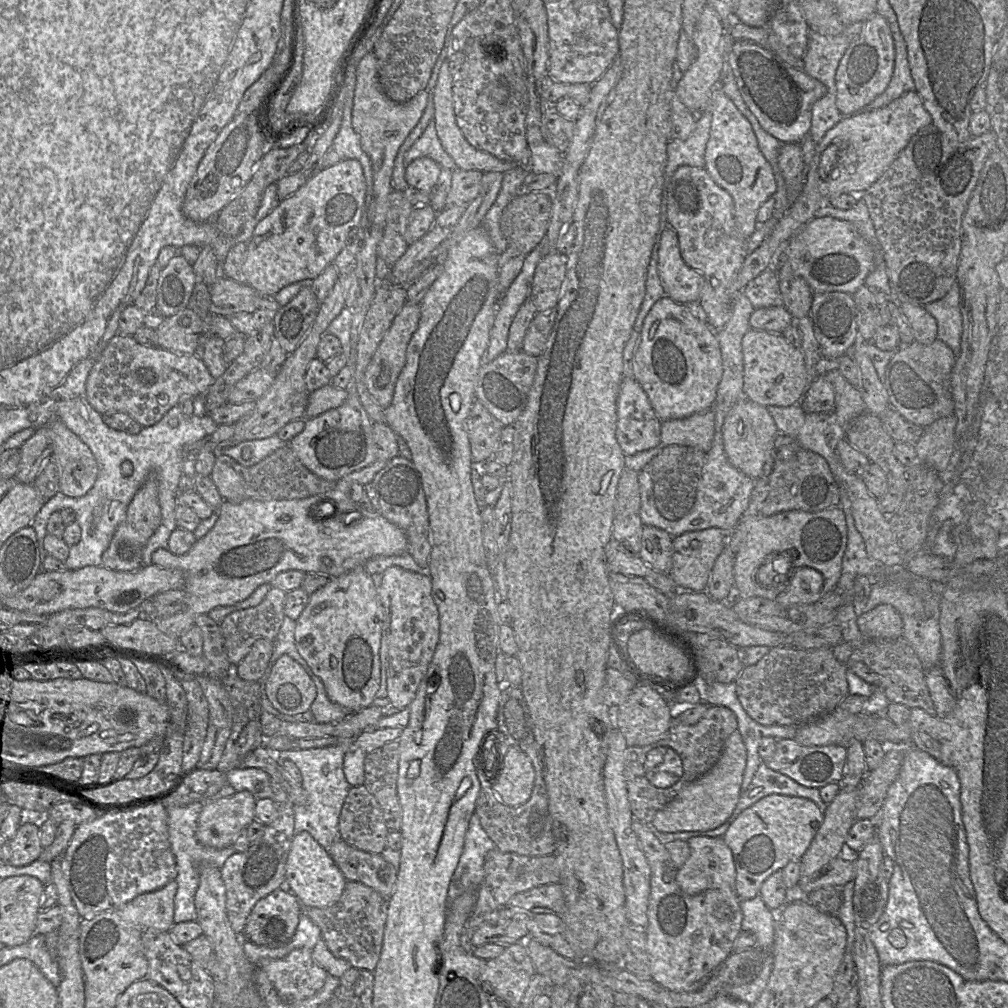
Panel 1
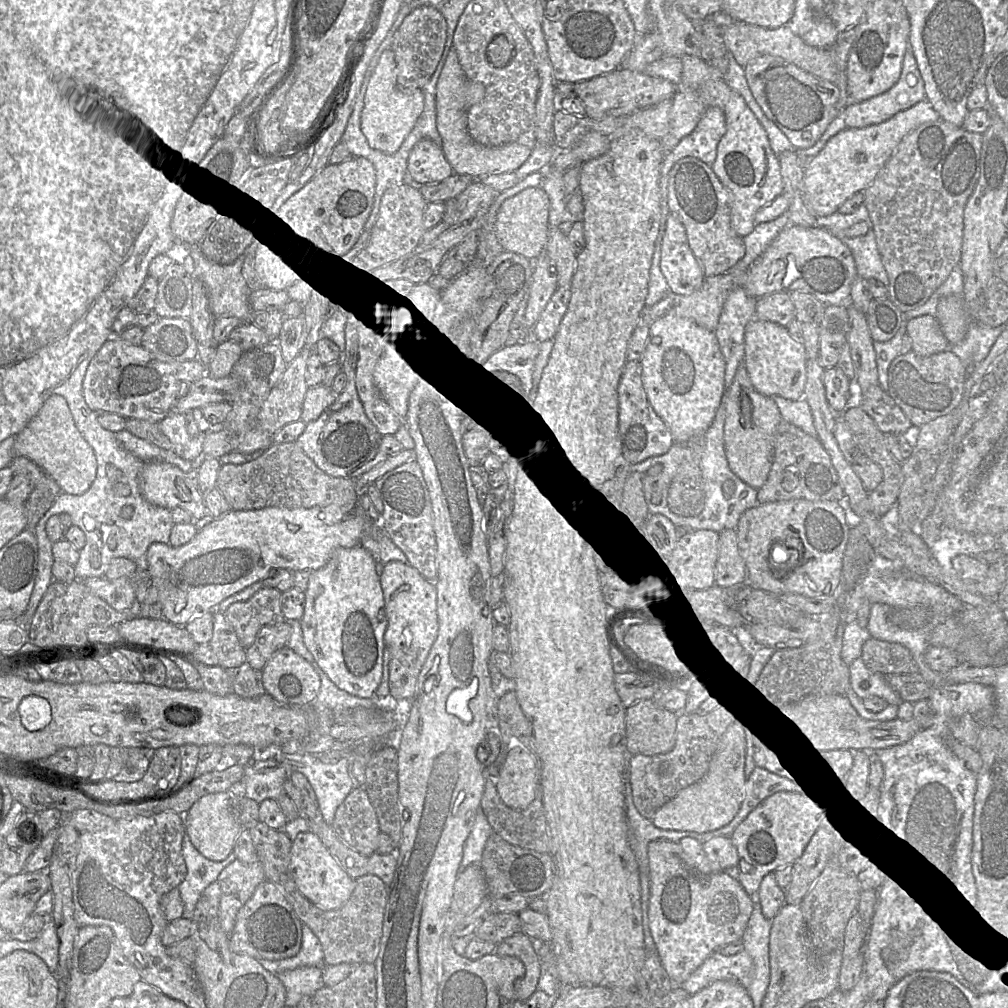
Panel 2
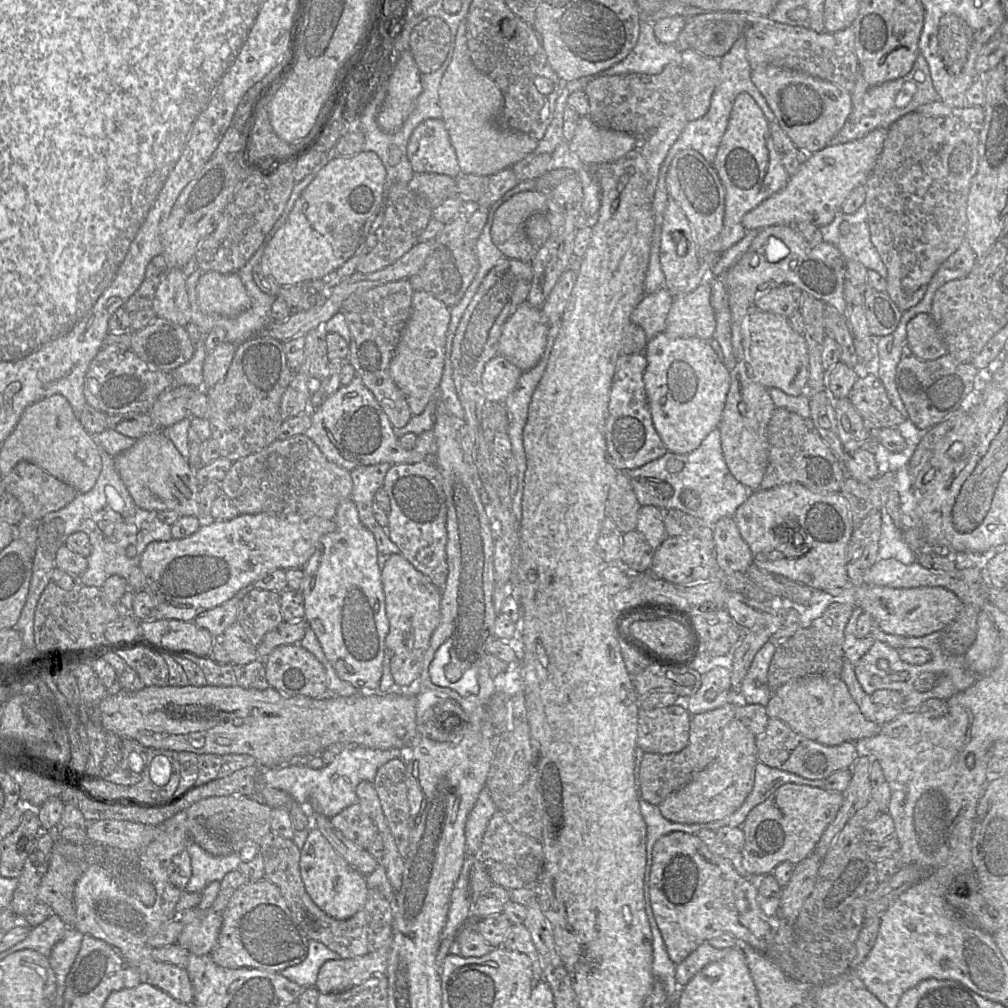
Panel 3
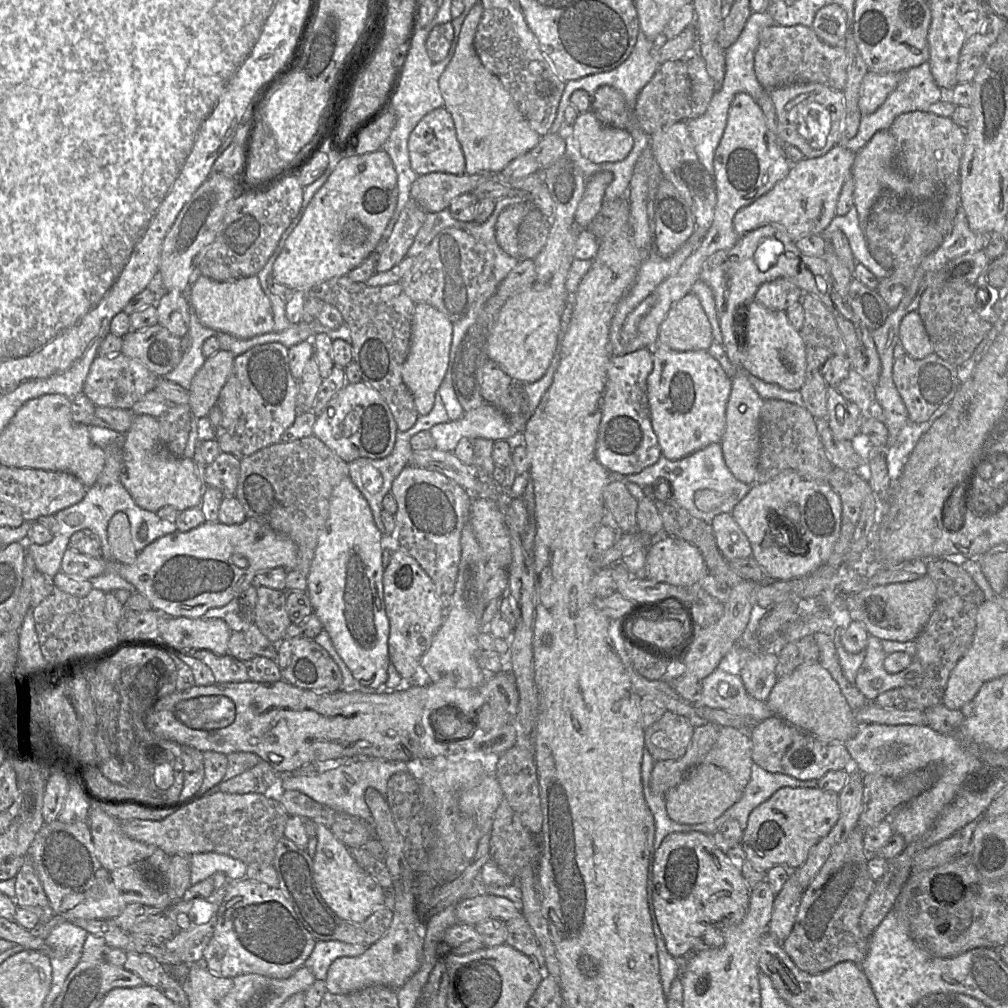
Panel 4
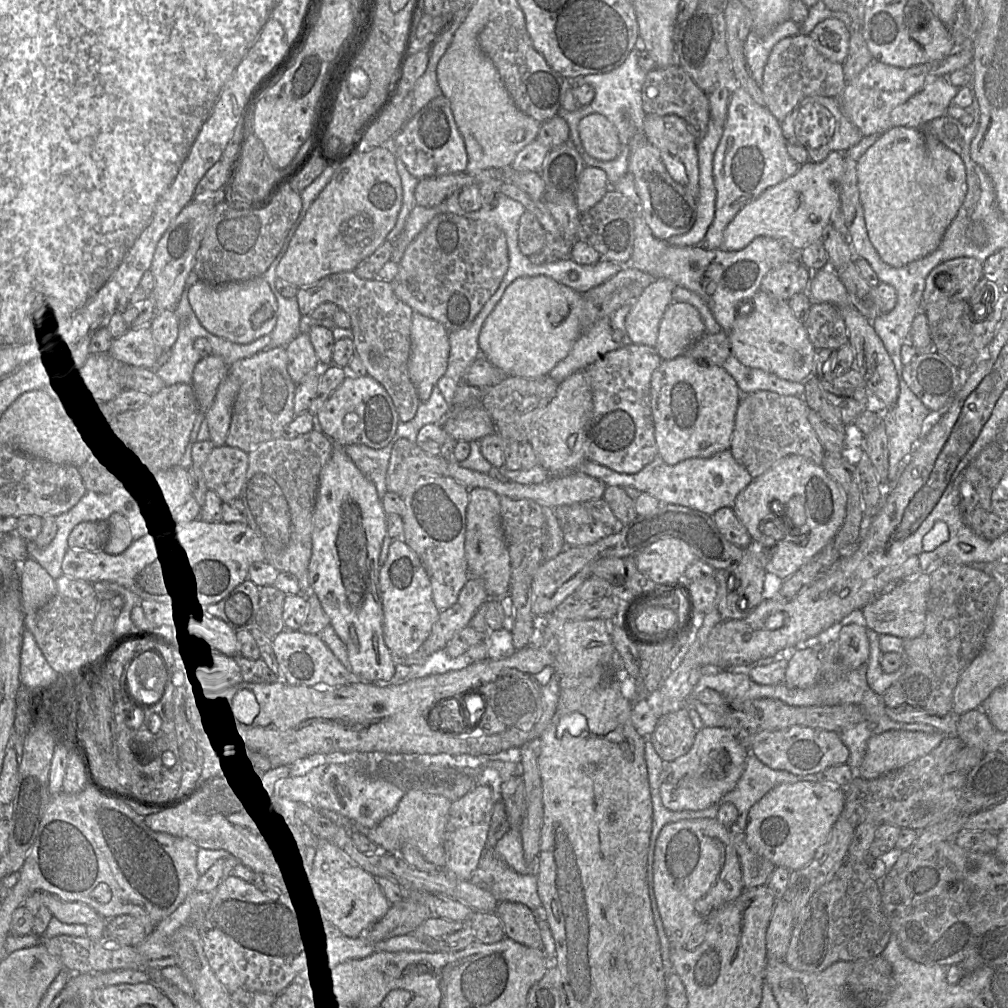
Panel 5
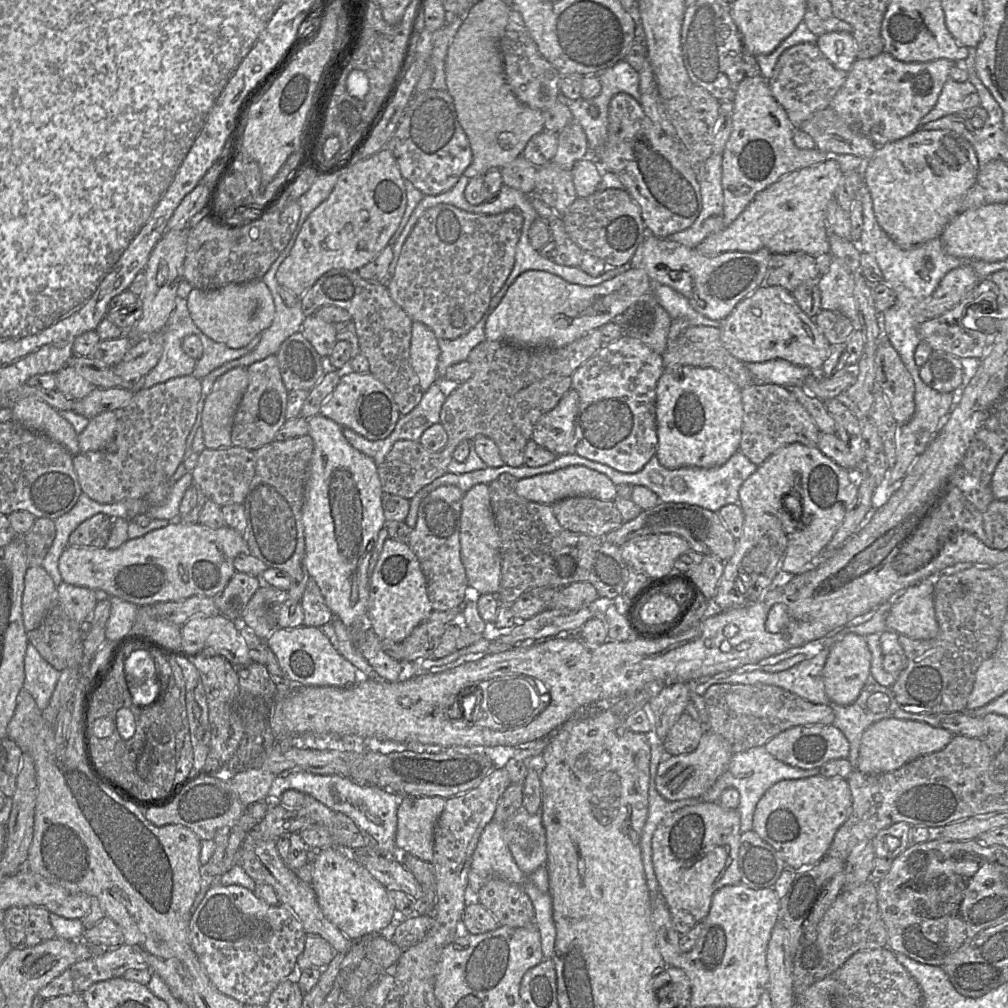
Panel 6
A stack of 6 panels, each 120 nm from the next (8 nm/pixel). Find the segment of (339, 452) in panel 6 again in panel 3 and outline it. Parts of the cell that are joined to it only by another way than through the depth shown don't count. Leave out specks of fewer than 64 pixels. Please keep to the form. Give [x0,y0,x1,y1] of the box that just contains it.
[301,499,389,693]

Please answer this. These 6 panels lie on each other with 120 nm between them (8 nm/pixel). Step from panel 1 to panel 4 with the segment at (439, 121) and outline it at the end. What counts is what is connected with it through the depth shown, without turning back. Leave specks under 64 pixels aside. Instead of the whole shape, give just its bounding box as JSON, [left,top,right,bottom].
[439,2,541,174]

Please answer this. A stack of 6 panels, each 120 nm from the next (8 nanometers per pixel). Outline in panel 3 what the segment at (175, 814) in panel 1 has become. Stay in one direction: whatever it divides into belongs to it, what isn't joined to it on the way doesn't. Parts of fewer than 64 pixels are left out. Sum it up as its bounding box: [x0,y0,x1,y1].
[185,840,240,893]

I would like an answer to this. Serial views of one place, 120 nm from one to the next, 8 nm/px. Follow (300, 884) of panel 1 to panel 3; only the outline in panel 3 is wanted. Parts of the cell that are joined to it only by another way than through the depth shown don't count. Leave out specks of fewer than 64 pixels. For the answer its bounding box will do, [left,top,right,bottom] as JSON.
[299,826,369,920]

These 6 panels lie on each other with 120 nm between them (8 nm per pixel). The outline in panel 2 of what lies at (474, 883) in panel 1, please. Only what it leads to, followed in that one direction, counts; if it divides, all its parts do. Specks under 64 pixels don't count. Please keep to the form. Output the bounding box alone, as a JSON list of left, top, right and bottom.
[458,808,494,876]

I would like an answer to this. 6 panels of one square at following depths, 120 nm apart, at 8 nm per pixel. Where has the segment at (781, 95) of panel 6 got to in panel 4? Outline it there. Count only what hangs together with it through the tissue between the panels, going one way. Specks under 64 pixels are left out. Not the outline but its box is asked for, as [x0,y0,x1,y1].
[754,24,847,91]

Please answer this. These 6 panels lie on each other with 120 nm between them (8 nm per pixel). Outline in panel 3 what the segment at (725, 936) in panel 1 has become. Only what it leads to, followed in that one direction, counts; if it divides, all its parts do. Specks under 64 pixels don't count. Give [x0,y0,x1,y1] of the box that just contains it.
[649,832,801,980]

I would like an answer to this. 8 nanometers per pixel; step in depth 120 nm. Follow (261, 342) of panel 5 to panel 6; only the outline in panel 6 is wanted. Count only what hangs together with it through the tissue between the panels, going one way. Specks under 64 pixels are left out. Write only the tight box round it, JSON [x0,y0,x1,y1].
[191,330,261,380]

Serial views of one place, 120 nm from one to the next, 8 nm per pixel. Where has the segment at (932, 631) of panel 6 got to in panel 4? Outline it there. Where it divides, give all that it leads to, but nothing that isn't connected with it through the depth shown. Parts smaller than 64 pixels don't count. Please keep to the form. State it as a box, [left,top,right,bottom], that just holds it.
[843,575,936,642]

